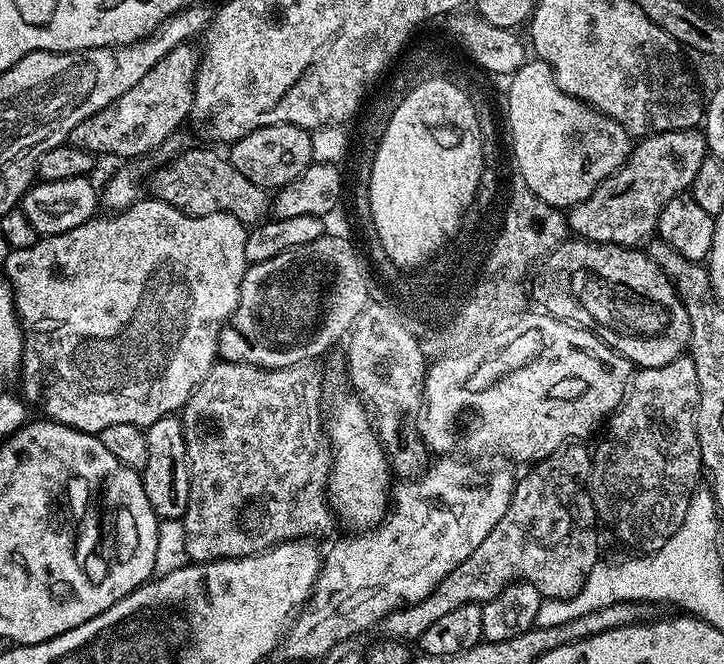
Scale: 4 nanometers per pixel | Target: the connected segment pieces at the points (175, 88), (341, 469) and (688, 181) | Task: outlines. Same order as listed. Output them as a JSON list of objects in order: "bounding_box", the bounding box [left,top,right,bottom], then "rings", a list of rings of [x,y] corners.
[{"bounding_box":[70,43,200,158],"rings":[[[186,43],[170,50],[170,54],[166,54],[166,58],[162,58],[162,62],[158,62],[158,66],[154,66],[154,70],[150,70],[150,74],[146,74],[146,78],[142,78],[142,82],[138,82],[138,86],[130,86],[130,90],[126,90],[126,94],[122,94],[114,102],[110,102],[110,106],[98,110],[90,118],[78,122],[78,126],[74,126],[72,131],[70,143],[93,154],[109,152],[112,156],[128,156],[124,158],[144,156],[147,152],[155,153],[161,144],[168,141],[171,136],[177,135],[179,128],[176,127],[184,119],[192,116],[196,71],[200,65],[200,52],[192,47],[191,43]]]},{"bounding_box":[326,399,394,530],"rings":[[[359,399],[344,400],[326,420],[328,443],[332,445],[332,472],[328,476],[328,494],[333,513],[349,524],[352,530],[372,530],[390,511],[390,493],[394,487],[394,473],[384,449],[376,439],[370,417]]]},{"bounding_box":[567,127,707,248],"rings":[[[695,127],[645,135],[633,147],[628,161],[613,176],[607,176],[590,198],[567,209],[569,229],[594,244],[617,244],[623,248],[643,245],[656,232],[662,206],[691,189],[694,174],[698,174],[698,166],[707,155],[704,133]]]}]

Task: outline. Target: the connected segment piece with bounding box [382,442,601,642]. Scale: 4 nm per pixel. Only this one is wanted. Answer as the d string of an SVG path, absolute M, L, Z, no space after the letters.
M568 442L544 460L533 463L529 467L532 469L515 481L506 514L502 514L498 526L486 534L482 546L478 546L462 566L454 566L429 596L390 613L382 621L385 637L419 641L420 635L437 618L450 614L450 610L458 610L458 606L482 606L517 580L525 580L549 600L570 598L583 592L601 559L600 536L596 533L598 517L588 492L592 458L584 446L580 442Z

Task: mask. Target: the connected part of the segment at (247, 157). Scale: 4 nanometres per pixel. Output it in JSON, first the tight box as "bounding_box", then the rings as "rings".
{"bounding_box":[230,124,314,190],"rings":[[[275,124],[254,130],[231,145],[230,159],[236,169],[250,182],[265,190],[279,190],[286,187],[302,170],[314,163],[310,146],[311,131],[293,124]]]}

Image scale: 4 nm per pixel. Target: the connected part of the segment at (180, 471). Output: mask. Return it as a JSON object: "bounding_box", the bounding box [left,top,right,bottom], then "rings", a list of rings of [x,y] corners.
{"bounding_box":[142,415,192,520],"rings":[[[179,415],[158,418],[146,429],[146,443],[150,445],[150,454],[142,473],[146,498],[160,520],[183,520],[190,498],[192,474],[188,467],[188,451],[184,437],[184,421]]]}

